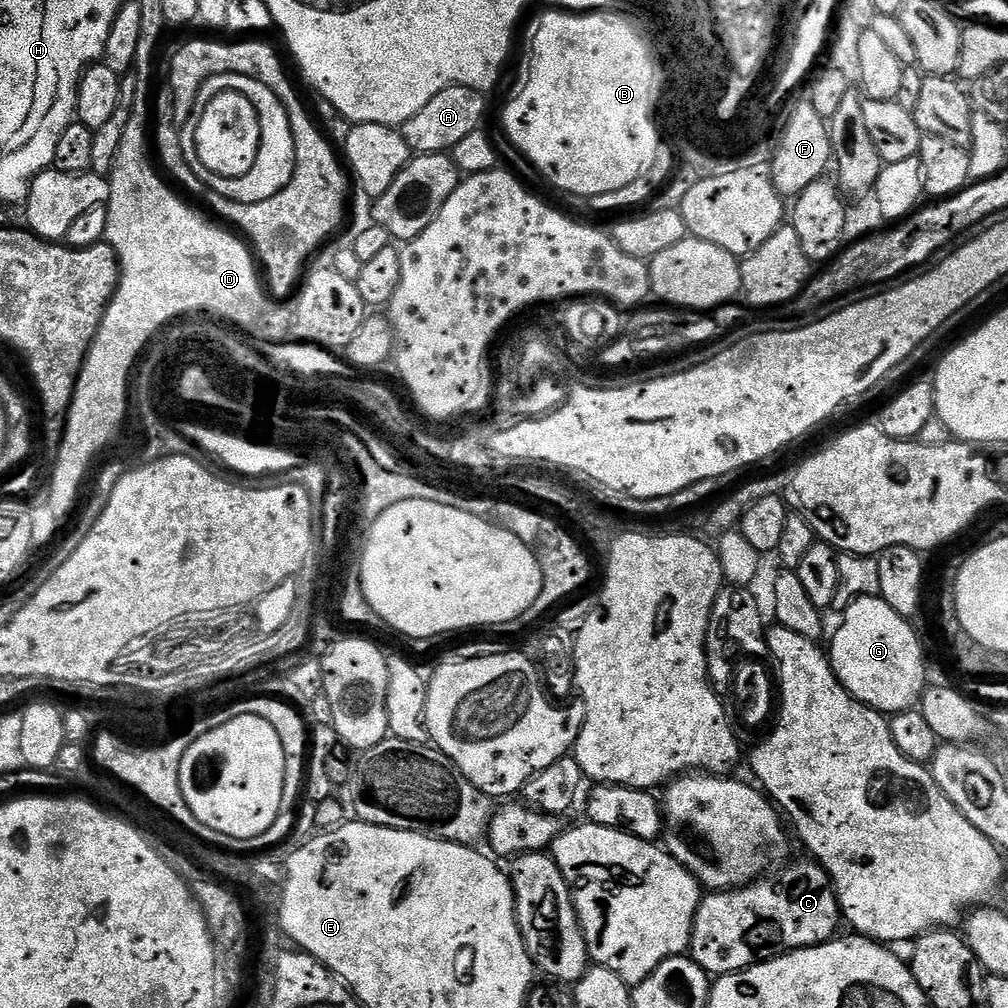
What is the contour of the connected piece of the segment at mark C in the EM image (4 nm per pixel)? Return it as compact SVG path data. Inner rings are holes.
M807 859L797 864L789 863L745 888L716 890L701 899L692 927L690 956L702 971L717 977L727 976L729 972L741 972L762 960L783 956L789 950L826 944L837 935L836 927L842 924L842 913L840 903L836 900L836 890L828 879L828 871L815 859Z

